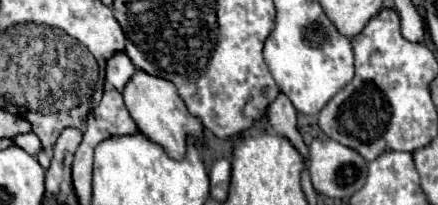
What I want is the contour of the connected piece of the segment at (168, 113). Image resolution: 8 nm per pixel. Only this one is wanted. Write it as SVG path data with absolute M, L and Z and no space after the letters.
M137 68L135 74L131 76L131 80L123 88L123 98L125 98L125 106L131 114L131 118L135 120L137 128L149 140L155 140L157 144L161 144L171 158L183 158L187 136L201 138L201 130L203 130L201 122L187 112L187 106L179 98L177 88L175 88L175 84L171 84L171 80L163 80L163 78L147 74L147 72L139 72L139 68Z

